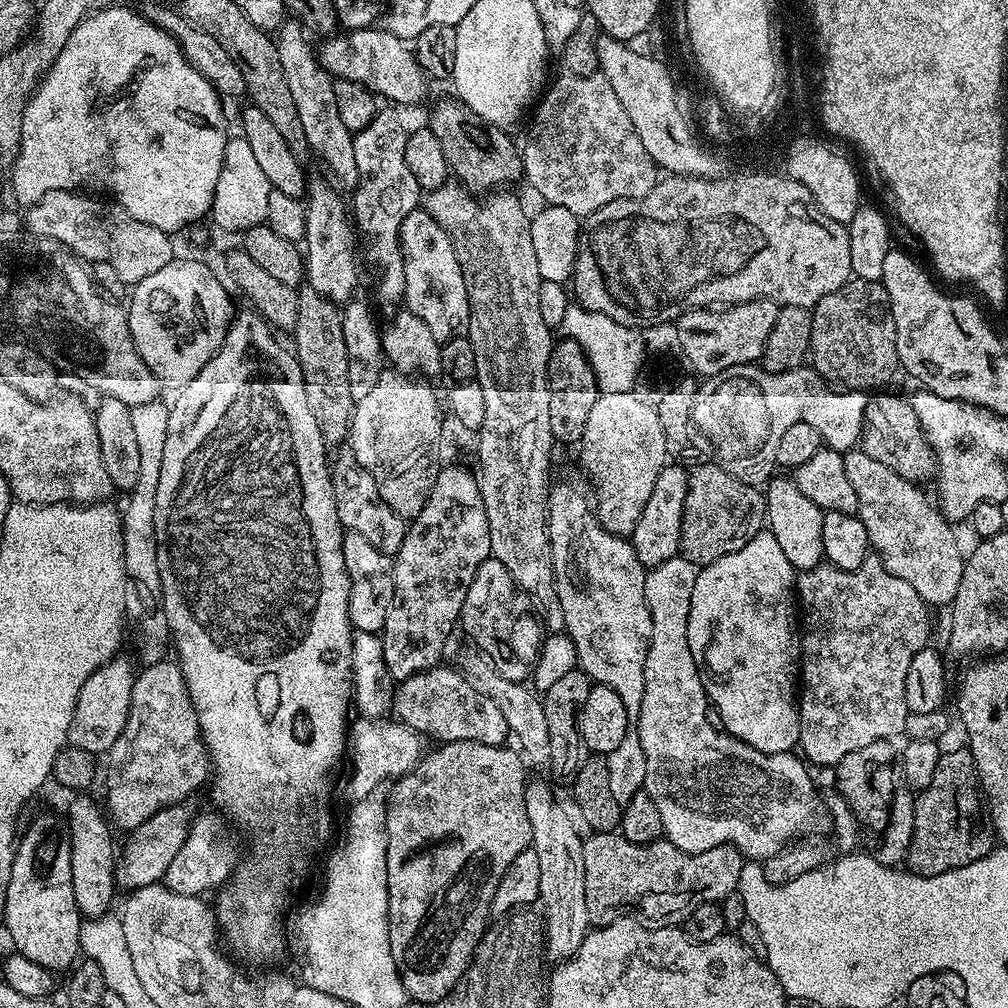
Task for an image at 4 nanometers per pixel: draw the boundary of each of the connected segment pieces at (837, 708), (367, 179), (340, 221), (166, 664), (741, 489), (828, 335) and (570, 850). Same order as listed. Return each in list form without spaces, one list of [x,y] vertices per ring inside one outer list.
[[[870,554],[862,562],[862,566],[858,566],[858,570],[842,570],[835,568],[830,563],[821,562],[810,570],[800,572],[796,577],[794,592],[798,597],[799,607],[802,609],[802,635],[799,637],[800,655],[798,657],[798,676],[802,681],[802,687],[798,692],[800,714],[798,748],[803,759],[812,766],[815,764],[835,766],[846,754],[850,754],[854,750],[862,750],[862,746],[870,746],[870,742],[892,740],[896,738],[896,735],[899,737],[903,733],[909,714],[906,706],[906,673],[910,670],[910,661],[914,659],[914,654],[918,654],[918,650],[929,647],[930,644],[930,640],[928,640],[929,609],[924,599],[918,594],[918,590],[914,590],[914,586],[910,586],[910,582],[902,582],[902,578],[890,574],[890,570],[884,568],[883,559],[879,555]]]
[[[380,110],[373,121],[352,138],[354,162],[358,166],[354,189],[354,224],[362,241],[363,255],[365,252],[372,259],[372,268],[376,271],[376,300],[382,307],[391,310],[401,307],[406,290],[400,227],[408,215],[422,204],[421,182],[406,166],[405,151],[409,133],[409,129],[404,129],[403,122],[394,113]]]
[[[312,179],[306,184],[306,230],[302,241],[306,280],[318,295],[326,297],[327,300],[347,302],[353,299],[355,292],[352,291],[356,288],[358,240],[354,235],[349,209],[347,212],[340,201],[341,193],[329,184],[324,180]]]
[[[165,658],[145,664],[136,672],[126,726],[112,743],[106,760],[106,812],[111,823],[123,830],[142,826],[142,822],[158,814],[158,810],[185,803],[188,795],[203,780],[205,783],[209,779],[208,751],[204,749],[196,711],[180,665],[175,659]]]
[[[715,462],[700,464],[689,471],[682,510],[680,552],[690,563],[703,566],[734,550],[742,550],[750,538],[765,528],[766,496],[761,489],[734,478],[734,474],[722,470]]]
[[[853,278],[835,292],[820,298],[811,309],[811,314],[810,364],[829,385],[844,390],[873,390],[891,382],[892,375],[900,368],[900,359],[897,354],[897,330],[889,310],[889,298],[881,281]]]
[[[529,779],[525,783],[524,801],[532,831],[530,847],[539,859],[539,903],[544,904],[542,920],[546,925],[546,952],[549,957],[570,958],[578,946],[582,946],[584,937],[590,931],[584,885],[584,840],[576,829],[577,821],[568,817],[567,810],[556,801],[555,794],[542,781]]]

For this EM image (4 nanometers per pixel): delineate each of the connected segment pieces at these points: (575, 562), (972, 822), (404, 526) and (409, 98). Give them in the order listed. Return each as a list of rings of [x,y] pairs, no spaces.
[[[576,484],[551,485],[548,494],[548,540],[552,543],[552,565],[556,575],[556,593],[558,602],[562,606],[562,618],[564,619],[564,632],[576,644],[576,663],[579,671],[585,672],[588,679],[610,686],[620,696],[625,698],[639,698],[644,689],[644,667],[646,666],[646,654],[648,653],[648,639],[652,633],[650,622],[650,610],[646,606],[646,594],[644,593],[644,577],[646,569],[642,562],[638,562],[638,554],[634,554],[634,546],[631,539],[623,536],[615,536],[613,532],[607,532],[604,525],[600,523],[597,513],[588,509],[588,496]]]
[[[960,746],[953,752],[941,751],[938,766],[930,786],[919,789],[914,818],[914,834],[906,861],[911,871],[920,876],[942,874],[978,862],[994,847],[994,833],[982,807],[982,793],[976,778],[974,758],[967,747]]]
[[[340,450],[330,464],[332,477],[332,493],[338,510],[340,527],[349,531],[362,534],[362,538],[369,540],[382,554],[395,557],[396,551],[408,533],[408,524],[405,517],[400,516],[378,494],[378,486],[369,472],[354,458],[351,450]]]
[[[380,26],[354,28],[343,34],[345,36],[329,35],[323,41],[325,44],[318,48],[320,65],[333,77],[361,85],[377,97],[385,96],[396,104],[416,104],[427,98],[430,80],[416,61],[415,51],[409,41],[390,34]]]

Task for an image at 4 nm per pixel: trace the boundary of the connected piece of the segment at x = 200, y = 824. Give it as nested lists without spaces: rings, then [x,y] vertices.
[[[211,810],[205,816],[197,815],[188,828],[186,840],[170,866],[166,866],[166,874],[162,881],[165,888],[174,890],[174,894],[203,897],[204,892],[219,889],[228,883],[238,867],[236,848],[230,841],[224,840],[224,824],[226,820],[219,811]]]

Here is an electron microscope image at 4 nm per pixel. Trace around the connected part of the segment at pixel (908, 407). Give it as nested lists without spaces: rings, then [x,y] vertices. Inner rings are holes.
[[[880,396],[877,400],[875,397],[869,403],[858,448],[917,486],[923,485],[923,480],[931,481],[936,475],[936,456],[916,417],[916,411],[907,399],[903,400],[900,396]]]

